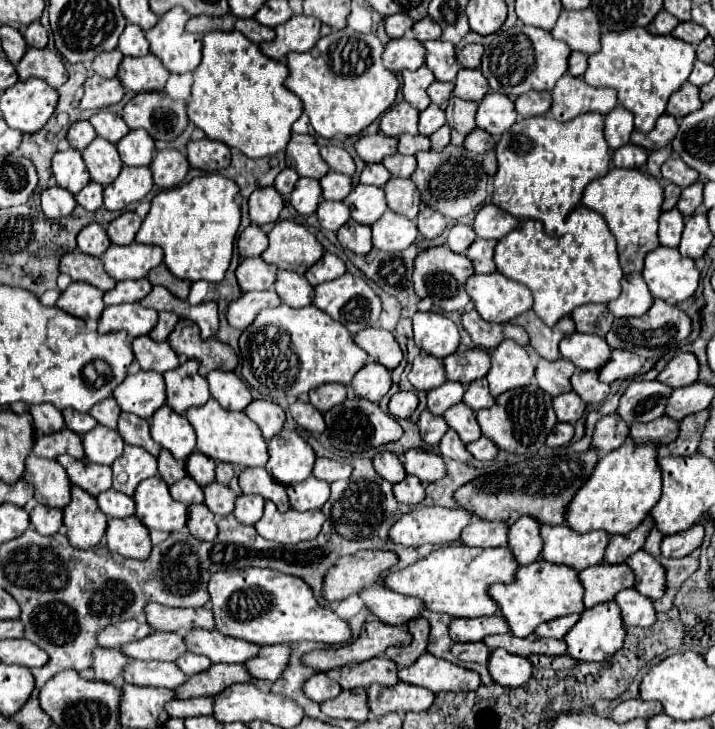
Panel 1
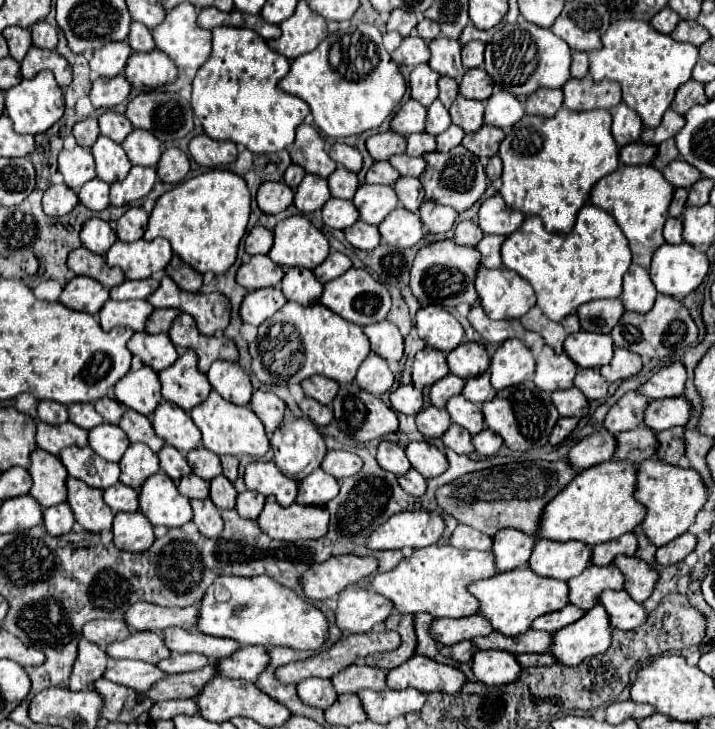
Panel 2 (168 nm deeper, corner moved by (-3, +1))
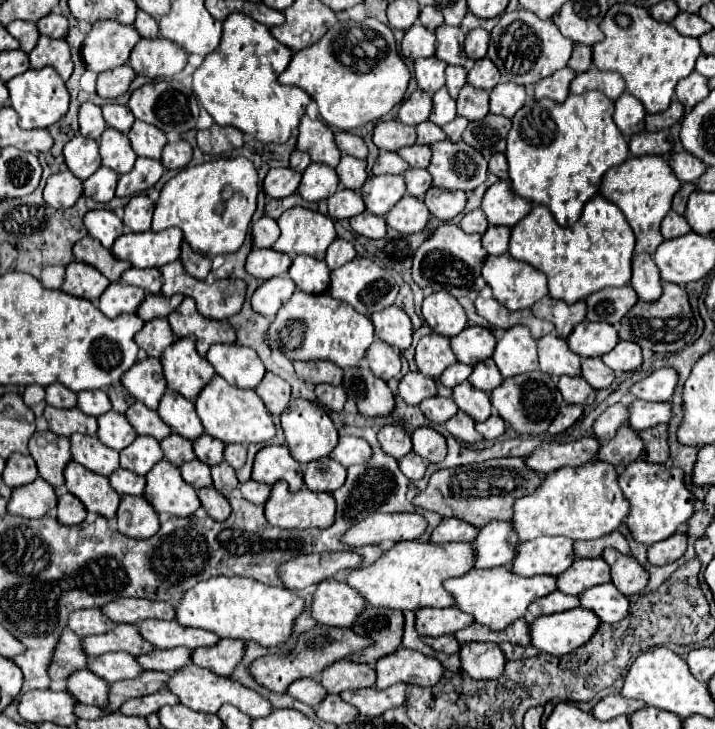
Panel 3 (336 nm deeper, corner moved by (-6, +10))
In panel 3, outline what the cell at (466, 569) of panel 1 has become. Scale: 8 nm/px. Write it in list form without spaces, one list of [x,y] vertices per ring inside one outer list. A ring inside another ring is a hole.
[[[401,541],[393,549],[385,551],[373,565],[357,567],[347,577],[345,583],[351,585],[365,597],[373,607],[385,609],[411,609],[421,607],[451,607],[455,601],[443,589],[443,581],[449,577],[459,577],[473,569],[473,549],[469,543],[423,543],[423,541]]]

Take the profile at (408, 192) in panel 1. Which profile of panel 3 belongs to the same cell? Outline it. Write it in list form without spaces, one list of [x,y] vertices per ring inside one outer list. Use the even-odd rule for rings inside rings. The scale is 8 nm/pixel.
[[[407,169],[405,171],[405,183],[407,183],[409,195],[423,199],[427,189],[431,187],[431,175],[427,169]]]

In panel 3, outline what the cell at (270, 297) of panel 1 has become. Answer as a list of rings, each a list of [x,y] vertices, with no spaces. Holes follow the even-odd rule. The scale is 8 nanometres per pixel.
[[[279,275],[267,281],[261,281],[257,291],[251,297],[251,305],[257,313],[273,319],[277,315],[277,311],[281,309],[281,305],[285,305],[291,295],[295,293],[295,285],[291,281],[289,275]]]

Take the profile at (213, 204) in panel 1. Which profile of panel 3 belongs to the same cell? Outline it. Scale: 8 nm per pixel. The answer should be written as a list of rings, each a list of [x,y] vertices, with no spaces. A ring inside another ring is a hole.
[[[245,157],[215,159],[215,161],[207,161],[203,165],[197,165],[197,167],[181,169],[161,189],[159,201],[155,203],[153,227],[151,229],[153,231],[163,231],[167,227],[179,227],[185,235],[185,241],[191,245],[191,249],[197,251],[197,253],[205,253],[207,257],[235,253],[245,241],[251,217],[253,217],[255,207],[257,207],[257,193],[259,193],[257,171],[255,171],[253,163]]]

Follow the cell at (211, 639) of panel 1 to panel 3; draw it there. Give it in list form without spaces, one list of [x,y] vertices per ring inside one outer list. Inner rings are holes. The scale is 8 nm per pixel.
[[[149,619],[139,621],[137,629],[141,637],[145,637],[145,641],[149,641],[155,649],[173,649],[173,647],[197,649],[205,645],[215,645],[219,641],[215,633],[193,627],[181,627],[177,621]]]

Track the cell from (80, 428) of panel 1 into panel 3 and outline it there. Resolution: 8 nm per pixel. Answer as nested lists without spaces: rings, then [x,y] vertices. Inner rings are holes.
[[[81,391],[77,397],[79,397],[77,407],[87,415],[99,417],[99,415],[111,411],[111,401],[105,391]]]

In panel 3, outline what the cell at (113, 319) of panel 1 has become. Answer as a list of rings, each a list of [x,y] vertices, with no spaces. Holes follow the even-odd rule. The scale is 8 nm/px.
[[[111,283],[105,293],[99,297],[99,309],[107,317],[117,317],[121,313],[135,313],[137,305],[143,301],[145,291],[125,283]]]

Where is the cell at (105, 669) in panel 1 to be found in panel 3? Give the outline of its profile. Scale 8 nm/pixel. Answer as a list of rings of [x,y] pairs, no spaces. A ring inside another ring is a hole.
[[[65,629],[65,633],[61,633],[61,641],[57,641],[57,649],[53,651],[53,661],[49,663],[49,677],[65,679],[85,665],[87,657],[81,651],[81,639],[71,629]]]

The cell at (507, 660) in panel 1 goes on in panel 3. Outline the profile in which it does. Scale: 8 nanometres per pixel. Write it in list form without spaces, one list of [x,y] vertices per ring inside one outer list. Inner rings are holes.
[[[463,643],[459,659],[471,679],[497,679],[505,667],[505,655],[493,643]]]

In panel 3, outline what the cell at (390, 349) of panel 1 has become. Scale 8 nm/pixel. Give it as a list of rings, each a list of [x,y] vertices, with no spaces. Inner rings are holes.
[[[391,305],[379,313],[373,313],[371,315],[371,321],[375,325],[375,335],[393,345],[395,349],[403,351],[411,345],[411,333],[413,333],[413,323],[409,319],[409,315],[397,307],[397,305]]]

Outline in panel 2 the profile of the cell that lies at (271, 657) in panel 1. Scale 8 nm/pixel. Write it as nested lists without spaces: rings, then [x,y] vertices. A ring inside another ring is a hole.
[[[246,646],[230,658],[218,660],[218,672],[228,678],[256,682],[270,664],[270,654],[264,646]]]

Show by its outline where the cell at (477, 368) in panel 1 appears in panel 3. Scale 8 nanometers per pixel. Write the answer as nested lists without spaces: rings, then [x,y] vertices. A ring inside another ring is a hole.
[[[469,325],[459,335],[451,339],[451,349],[457,355],[457,361],[465,365],[477,365],[493,355],[495,349],[495,335],[487,327]]]

